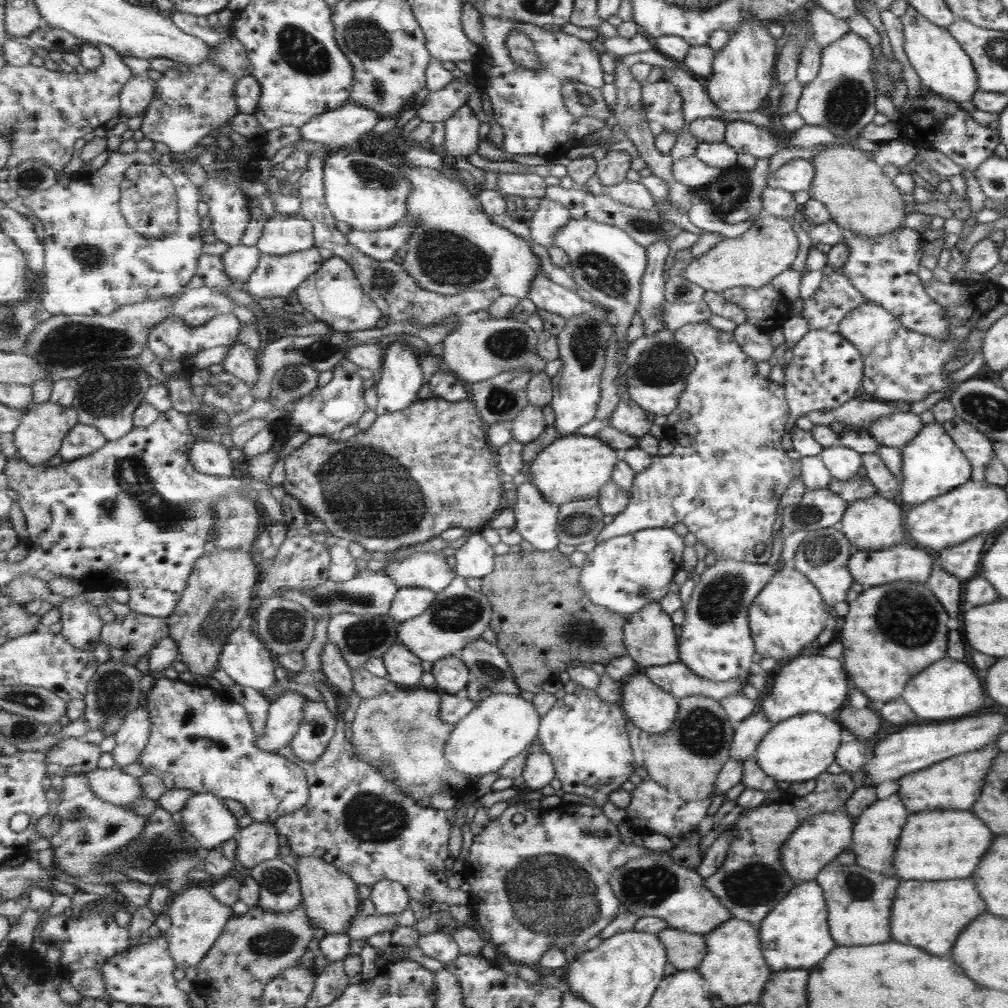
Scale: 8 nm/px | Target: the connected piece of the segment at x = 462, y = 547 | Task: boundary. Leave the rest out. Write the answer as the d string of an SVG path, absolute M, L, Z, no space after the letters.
M473 533L456 548L455 571L459 576L482 579L494 571L496 556L493 546L481 533Z

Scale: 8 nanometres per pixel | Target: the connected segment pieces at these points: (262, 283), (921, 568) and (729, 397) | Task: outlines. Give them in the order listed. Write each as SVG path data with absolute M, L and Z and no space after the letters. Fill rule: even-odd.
M317 246L288 255L262 253L255 273L245 284L247 292L259 298L287 298L325 264Z
M902 544L877 552L854 551L849 556L846 567L856 583L872 587L881 583L892 583L893 581L914 582L925 585L933 564L935 564L935 557L925 554L925 550L917 550Z
M700 322L686 324L675 336L697 357L698 363L688 376L688 387L681 397L680 407L662 427L664 438L674 445L674 449L665 458L655 457L647 470L636 473L628 508L614 516L596 541L603 542L648 528L673 528L681 522L702 542L707 552L715 554L716 560L764 564L771 556L771 537L780 496L800 471L797 460L789 459L781 447L783 425L789 417L783 387L757 374L756 362L740 349L731 333L721 333ZM757 544L763 546L759 555L754 553Z

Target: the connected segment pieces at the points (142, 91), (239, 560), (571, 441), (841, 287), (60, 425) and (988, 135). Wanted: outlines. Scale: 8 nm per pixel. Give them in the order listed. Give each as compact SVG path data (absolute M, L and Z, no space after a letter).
M124 56L124 61L133 71L133 80L129 80L129 83L123 87L120 110L127 118L135 118L145 114L152 103L153 94L156 94L156 81L149 76L151 70L149 58Z
M237 548L237 550L215 549L196 562L188 587L185 589L180 603L177 604L176 611L167 617L168 634L178 644L179 659L188 666L193 676L201 675L205 682L212 678L212 674L217 669L221 669L220 656L223 655L228 638L233 631L242 626L243 618L249 619L250 617L249 608L251 608L253 586L257 584L259 577L259 568L255 568L255 562L251 560L251 551L243 548Z
M569 435L557 437L542 449L529 468L532 483L540 488L545 500L565 504L600 496L601 487L612 482L616 464L621 462L621 452L596 436Z
M830 273L823 276L821 284L807 300L801 304L801 317L803 317L809 326L809 330L823 330L831 333L837 331L837 323L855 308L863 303L863 297L849 283L849 279L843 274Z
M50 400L36 404L33 406L33 410L25 413L21 425L13 433L13 442L17 448L17 454L33 466L47 463L49 458L59 454L65 437L78 423L80 423L80 418L74 407L54 404Z
M920 84L920 95L913 103L909 113L899 114L895 123L898 124L897 136L907 139L917 150L929 148L945 154L951 162L958 164L963 171L973 172L988 156L993 148L1000 142L998 133L987 129L986 125L975 123L971 114L959 107L957 102L941 99L931 89Z

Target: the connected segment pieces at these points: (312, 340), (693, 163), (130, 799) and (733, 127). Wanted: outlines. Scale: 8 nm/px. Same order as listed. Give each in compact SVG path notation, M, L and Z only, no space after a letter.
M331 330L331 335L327 336L283 336L267 344L257 357L259 378L252 388L255 401L270 399L273 379L283 367L297 363L312 366L319 372L325 372L325 370L333 372L335 366L347 360L347 352L353 348L349 345L349 340L351 340L351 332L341 333Z
M697 155L674 159L672 166L675 178L679 182L693 188L693 192L696 192L698 195L700 195L698 188L701 185L722 179L727 169L729 167L715 168L713 166L707 166L701 162L701 159Z
M116 766L92 770L87 773L87 779L93 793L113 805L133 806L137 801L147 799L143 796L143 788L137 778L123 774Z
M742 120L726 121L723 143L736 153L745 152L756 159L769 158L780 148L768 130Z

